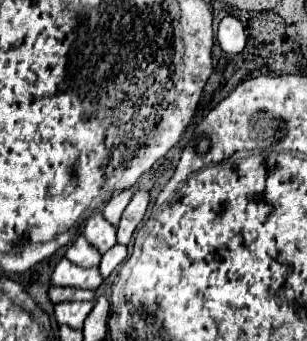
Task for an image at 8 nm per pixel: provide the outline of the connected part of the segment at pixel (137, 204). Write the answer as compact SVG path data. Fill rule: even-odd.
M135 192L131 202L127 204L121 222L117 226L117 244L127 244L135 232L135 228L141 224L145 212L147 212L147 204L149 204L149 194L145 192Z

